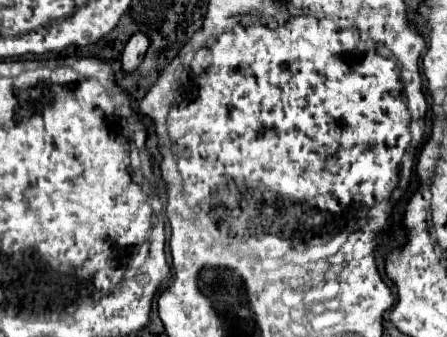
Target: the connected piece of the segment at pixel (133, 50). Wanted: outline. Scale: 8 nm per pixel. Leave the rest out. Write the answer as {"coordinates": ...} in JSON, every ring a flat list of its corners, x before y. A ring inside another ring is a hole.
{"coordinates":[[142,33,132,35,132,39,126,43,122,51,122,73,136,71,144,59,146,49,148,49,148,37]]}

